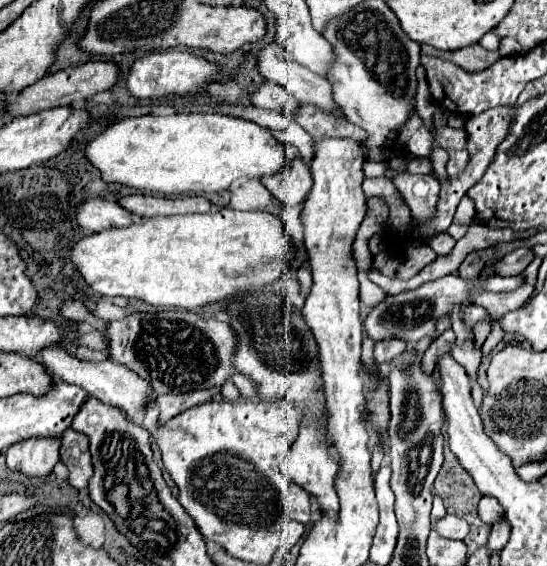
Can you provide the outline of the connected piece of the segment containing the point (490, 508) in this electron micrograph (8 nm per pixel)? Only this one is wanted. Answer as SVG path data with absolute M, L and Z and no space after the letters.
M483 496L479 502L479 518L487 524L493 524L503 518L503 506L493 496Z

